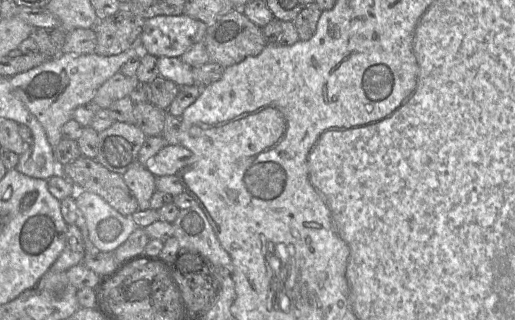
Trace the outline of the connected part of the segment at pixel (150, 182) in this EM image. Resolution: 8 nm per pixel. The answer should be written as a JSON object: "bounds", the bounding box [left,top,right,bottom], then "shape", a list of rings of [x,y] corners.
{"bounds":[122,162,156,210],"shape":[[[136,162],[122,177],[137,200],[138,210],[149,209],[150,199],[156,191],[156,176],[143,164]]]}

